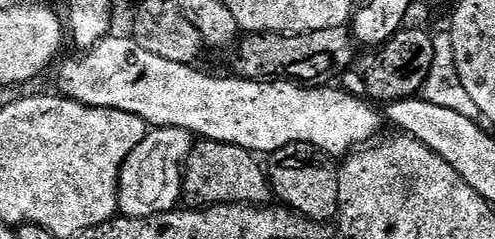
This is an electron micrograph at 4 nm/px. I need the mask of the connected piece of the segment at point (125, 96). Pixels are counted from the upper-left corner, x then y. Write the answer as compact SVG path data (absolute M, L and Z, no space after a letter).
M104 36L96 46L86 47L80 53L83 54L80 58L64 57L58 63L58 66L60 65L58 93L62 97L72 98L74 102L93 108L129 112L147 123L148 127L181 128L189 131L192 136L198 136L209 142L240 146L256 156L266 156L285 148L291 142L300 142L309 144L328 159L339 157L342 159L356 148L370 143L379 130L380 111L378 114L375 111L378 109L370 101L362 97L359 99L355 94L346 94L335 86L300 84L286 80L256 80L238 76L218 78L215 74L195 70L194 65L186 66L176 64L173 60L164 60L161 56L147 51L146 48L141 48L141 44L137 44L130 36L115 37Z

